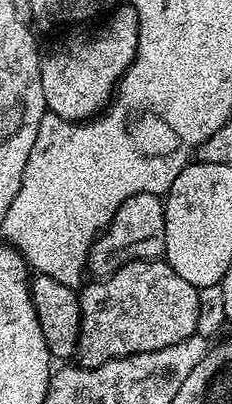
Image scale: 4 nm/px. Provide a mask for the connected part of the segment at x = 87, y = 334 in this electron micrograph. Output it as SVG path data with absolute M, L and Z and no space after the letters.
M165 260L125 262L102 280L95 281L99 282L88 281L78 291L83 319L79 325L77 362L85 370L97 368L109 360L169 348L192 338L200 329L200 287L177 276Z

